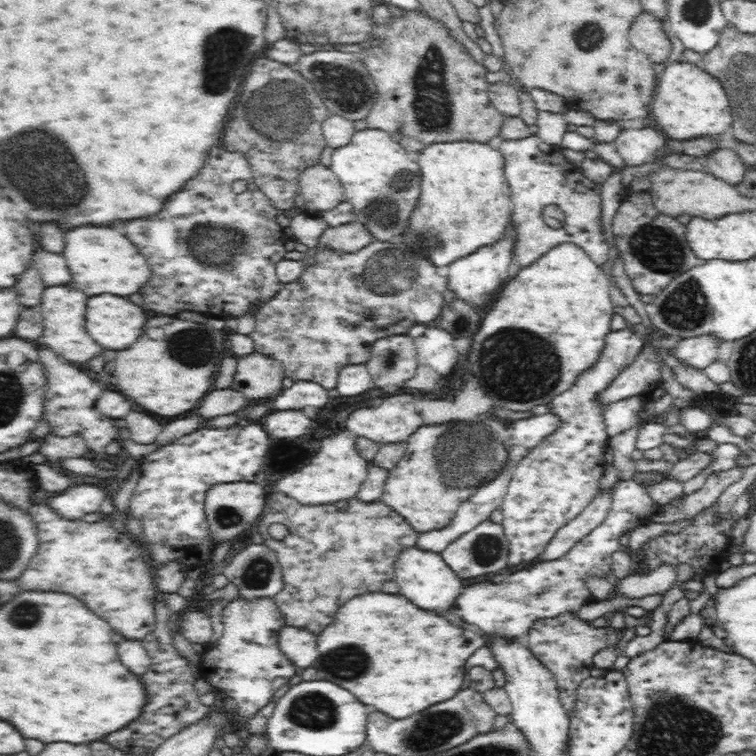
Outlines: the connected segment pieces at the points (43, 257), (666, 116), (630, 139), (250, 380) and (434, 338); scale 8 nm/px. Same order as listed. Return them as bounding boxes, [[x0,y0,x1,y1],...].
[[32,248,73,287],[650,64,733,142],[614,127,665,165],[232,351,283,399],[414,326,459,376]]

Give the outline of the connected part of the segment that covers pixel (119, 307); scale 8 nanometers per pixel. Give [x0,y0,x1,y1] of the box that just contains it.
[86,295,146,354]

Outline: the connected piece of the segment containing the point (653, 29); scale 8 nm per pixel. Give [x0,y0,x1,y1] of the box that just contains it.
[629,11,672,67]

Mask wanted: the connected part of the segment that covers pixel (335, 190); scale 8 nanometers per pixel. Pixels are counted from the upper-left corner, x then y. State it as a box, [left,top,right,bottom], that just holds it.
[299,164,344,212]

